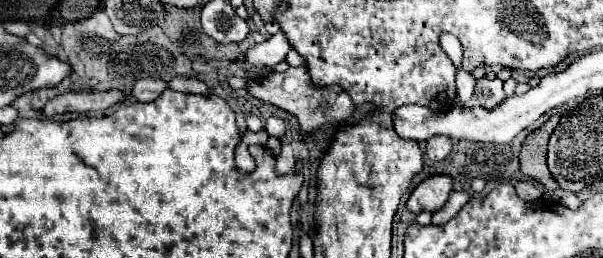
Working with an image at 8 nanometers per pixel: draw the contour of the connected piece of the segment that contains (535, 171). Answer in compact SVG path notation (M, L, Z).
M559 114L551 116L541 128L537 128L535 132L531 132L523 146L521 146L521 154L519 154L519 160L521 160L521 172L537 182L541 182L545 188L549 190L555 190L559 184L553 180L549 168L547 168L547 142L549 142L549 136L551 132L555 130L559 122Z

